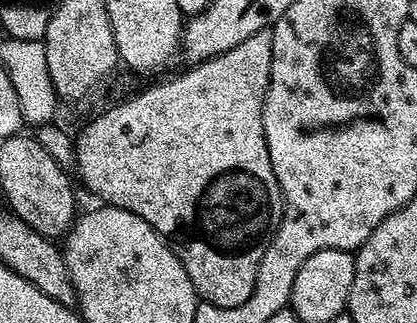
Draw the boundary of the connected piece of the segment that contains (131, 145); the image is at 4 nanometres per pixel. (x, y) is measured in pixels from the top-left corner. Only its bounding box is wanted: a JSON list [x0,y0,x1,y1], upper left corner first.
[74,29,283,307]

